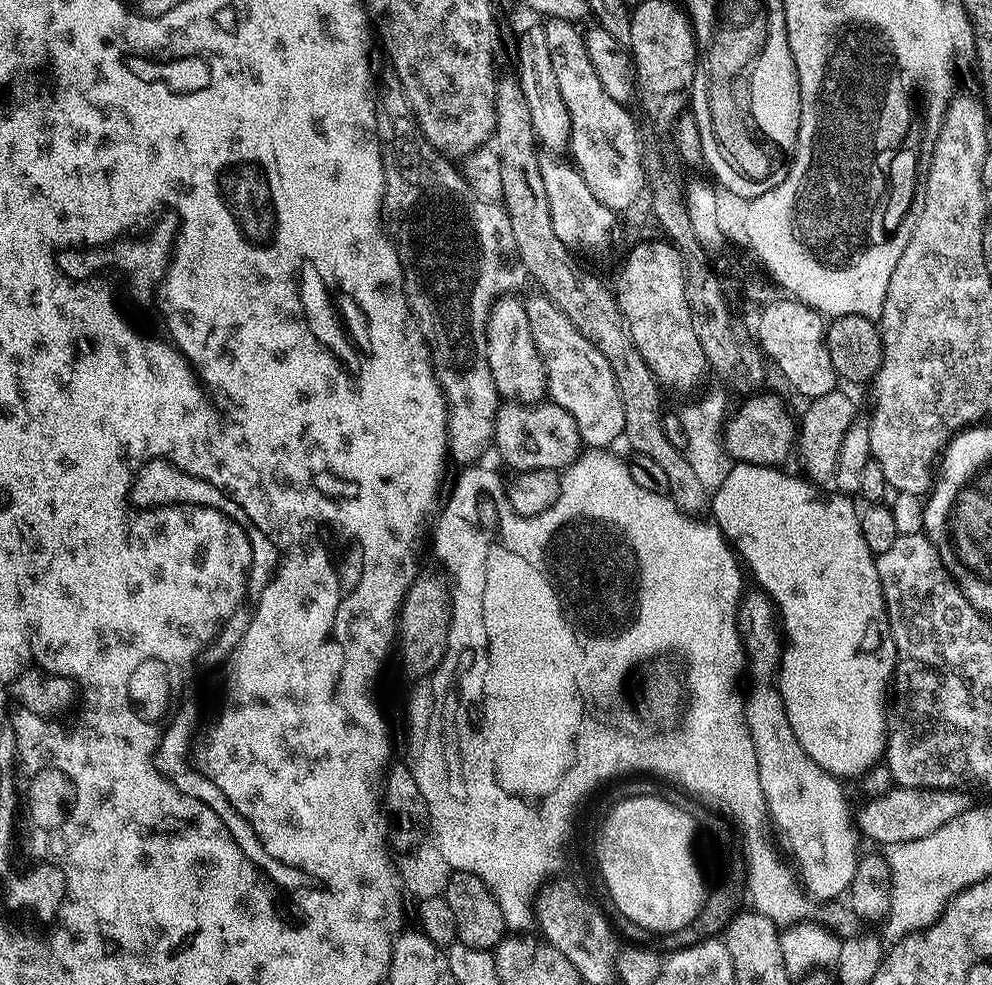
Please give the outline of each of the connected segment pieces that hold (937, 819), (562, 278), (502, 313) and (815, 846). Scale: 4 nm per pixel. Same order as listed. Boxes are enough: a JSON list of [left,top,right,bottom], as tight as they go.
[[858,786,974,846],[494,75,710,514],[486,294,548,404],[736,590,861,886]]

